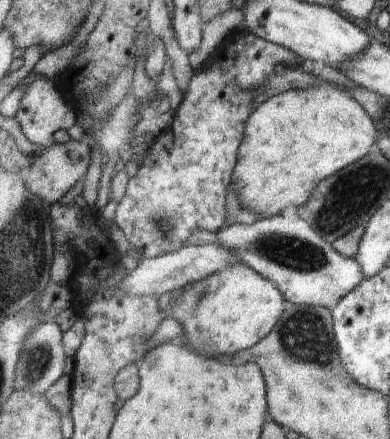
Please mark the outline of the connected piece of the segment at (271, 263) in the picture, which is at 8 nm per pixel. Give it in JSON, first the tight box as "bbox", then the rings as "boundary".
{"bbox":[216,212,365,310],"boundary":[[[295,212],[291,218],[279,213],[251,224],[229,223],[216,232],[216,244],[230,253],[231,265],[247,265],[278,285],[288,305],[317,305],[332,310],[365,278],[354,258],[344,257]]]}

